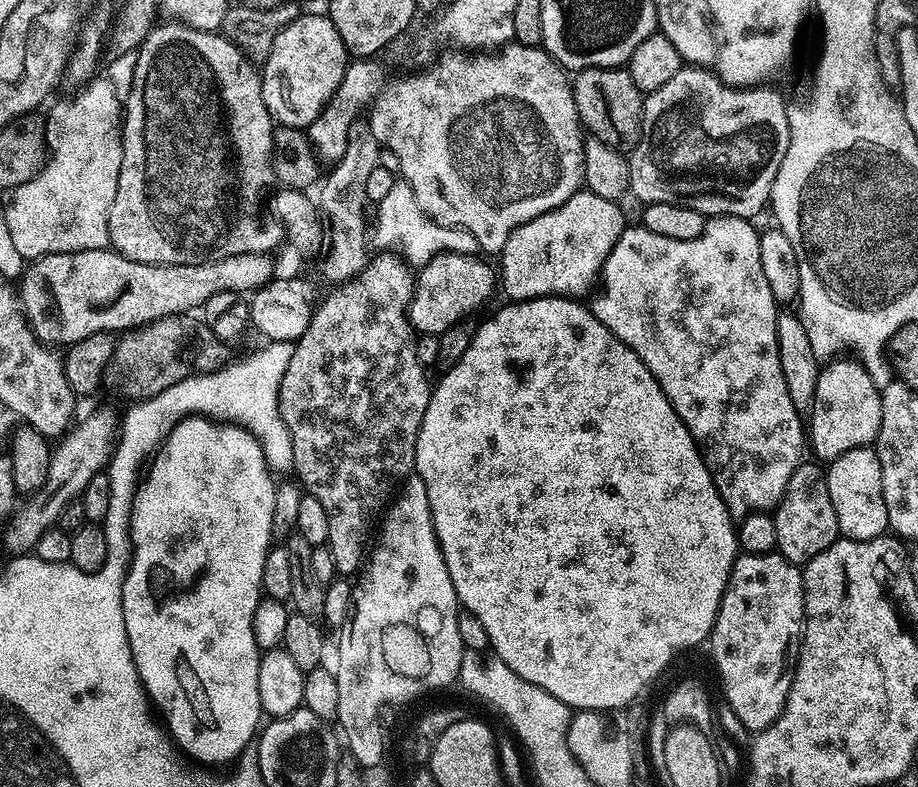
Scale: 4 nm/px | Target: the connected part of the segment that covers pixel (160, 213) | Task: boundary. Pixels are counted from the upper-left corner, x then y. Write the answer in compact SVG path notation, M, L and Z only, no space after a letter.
M179 22L157 23L152 33L140 43L134 59L136 65L132 68L132 85L122 104L124 149L122 170L118 174L118 194L114 194L114 206L110 206L109 245L121 256L143 264L205 264L208 260L221 260L234 254L268 252L272 236L260 229L260 207L264 204L264 191L274 184L274 121L262 98L257 65L246 59L240 48L230 43L223 34L203 32Z

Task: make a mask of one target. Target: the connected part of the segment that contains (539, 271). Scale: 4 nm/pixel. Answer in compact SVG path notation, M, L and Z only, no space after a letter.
M581 190L566 198L562 206L515 228L498 254L498 284L504 287L507 299L519 302L541 296L584 298L595 284L597 287L606 258L624 233L626 221L620 207L615 200Z

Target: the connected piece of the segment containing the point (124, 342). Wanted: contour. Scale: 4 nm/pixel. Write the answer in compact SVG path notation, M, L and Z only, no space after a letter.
M191 315L167 316L146 324L142 328L129 331L116 340L116 349L104 371L103 387L113 388L128 402L139 402L154 398L154 394L162 394L166 386L174 386L174 382L182 382L186 378L201 372L216 372L229 363L229 345L214 334L214 330L203 319L191 320Z

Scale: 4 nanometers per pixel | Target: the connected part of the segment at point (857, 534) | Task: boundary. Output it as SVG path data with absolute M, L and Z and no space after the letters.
M875 447L846 450L846 454L842 454L837 460L833 460L827 465L826 475L830 490L830 502L834 502L834 514L838 518L840 536L843 539L869 540L885 535L889 531L886 498L882 494L882 462L878 462Z

